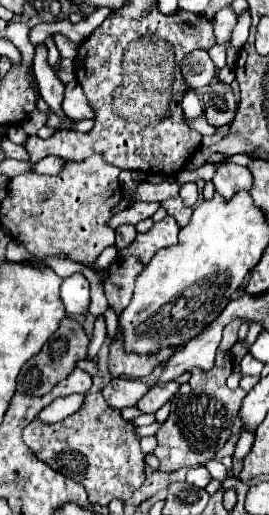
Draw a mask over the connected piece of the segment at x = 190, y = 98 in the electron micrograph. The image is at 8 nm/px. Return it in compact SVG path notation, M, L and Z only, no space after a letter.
M190 88L189 91L187 91L184 95L182 101L183 111L187 118L191 119L199 117L203 113L202 105L198 95L195 93L195 90Z

